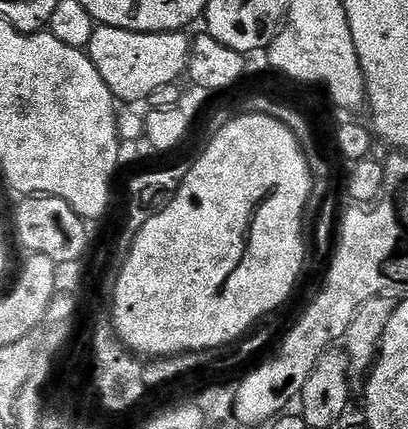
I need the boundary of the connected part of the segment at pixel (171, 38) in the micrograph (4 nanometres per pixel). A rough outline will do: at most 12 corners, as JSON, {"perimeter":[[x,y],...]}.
{"perimeter":[[98,25],[88,52],[119,102],[145,102],[190,64],[185,32]]}

